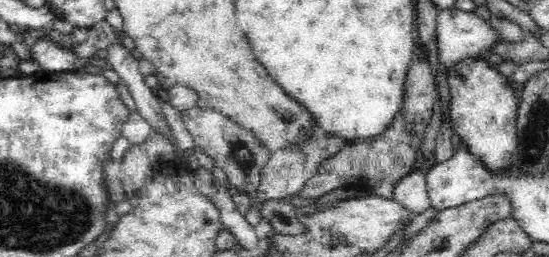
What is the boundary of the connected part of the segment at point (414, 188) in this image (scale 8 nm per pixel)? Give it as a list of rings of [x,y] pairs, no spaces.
[[[420,170],[409,173],[398,182],[394,190],[394,199],[409,209],[414,216],[421,214],[432,204],[428,197],[426,174]]]

